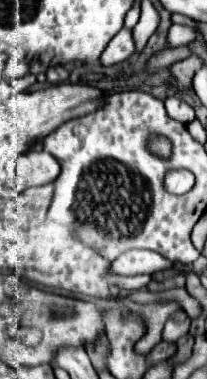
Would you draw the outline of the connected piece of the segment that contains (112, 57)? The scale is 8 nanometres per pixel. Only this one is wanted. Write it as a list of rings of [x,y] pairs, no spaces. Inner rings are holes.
[[[122,28],[118,36],[114,36],[112,42],[106,46],[106,52],[100,57],[100,61],[103,66],[113,66],[127,60],[134,52],[136,52],[136,42],[132,30]]]

